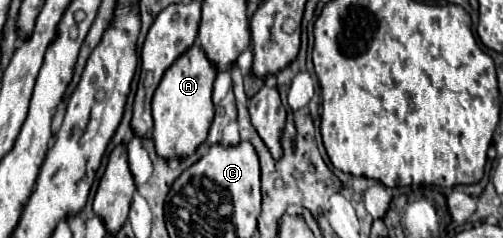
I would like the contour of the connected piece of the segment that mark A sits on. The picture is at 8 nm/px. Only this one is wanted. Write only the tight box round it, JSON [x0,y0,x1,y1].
[153,43,213,159]

